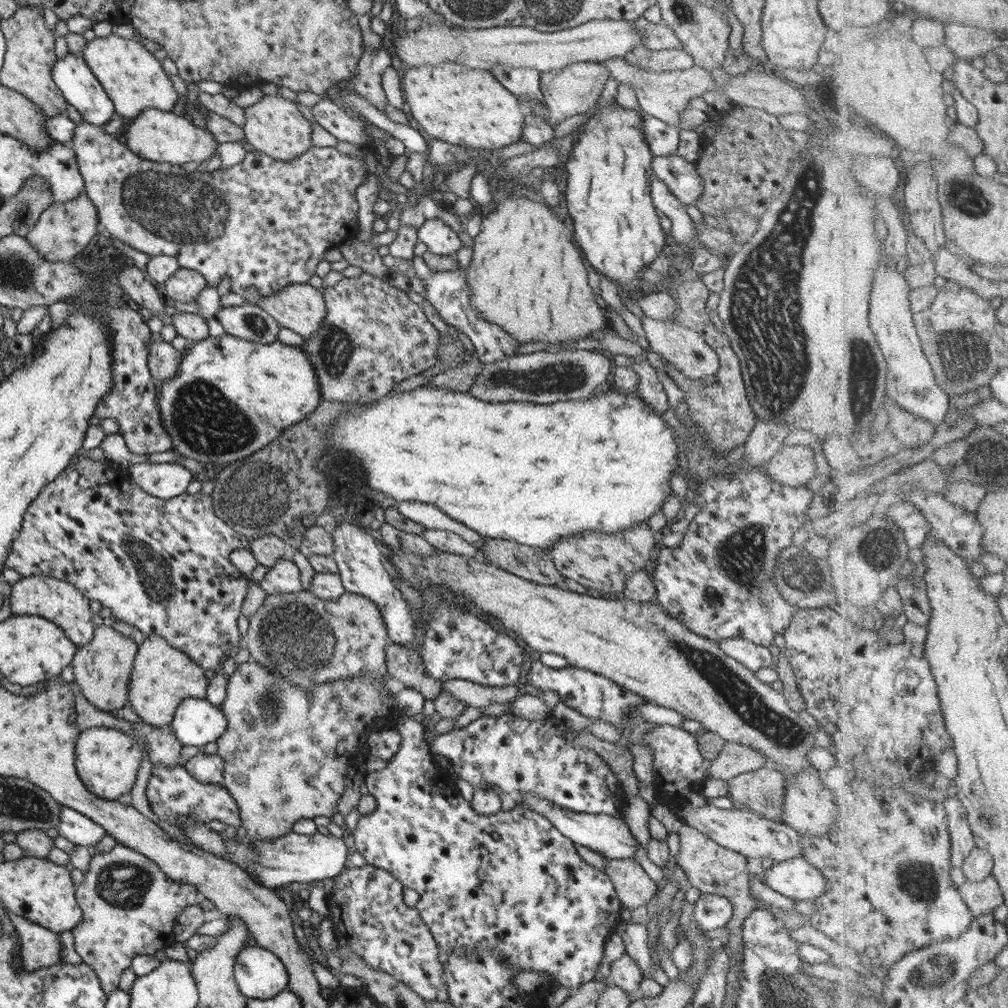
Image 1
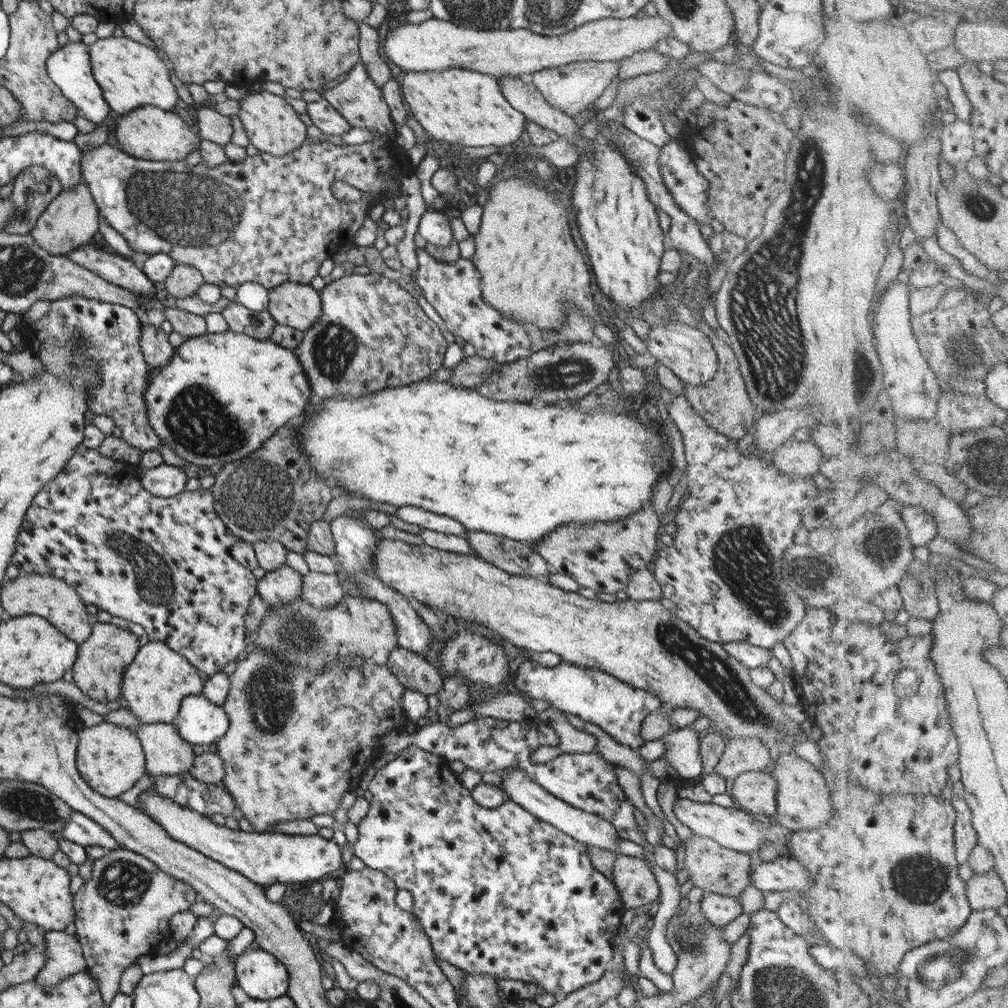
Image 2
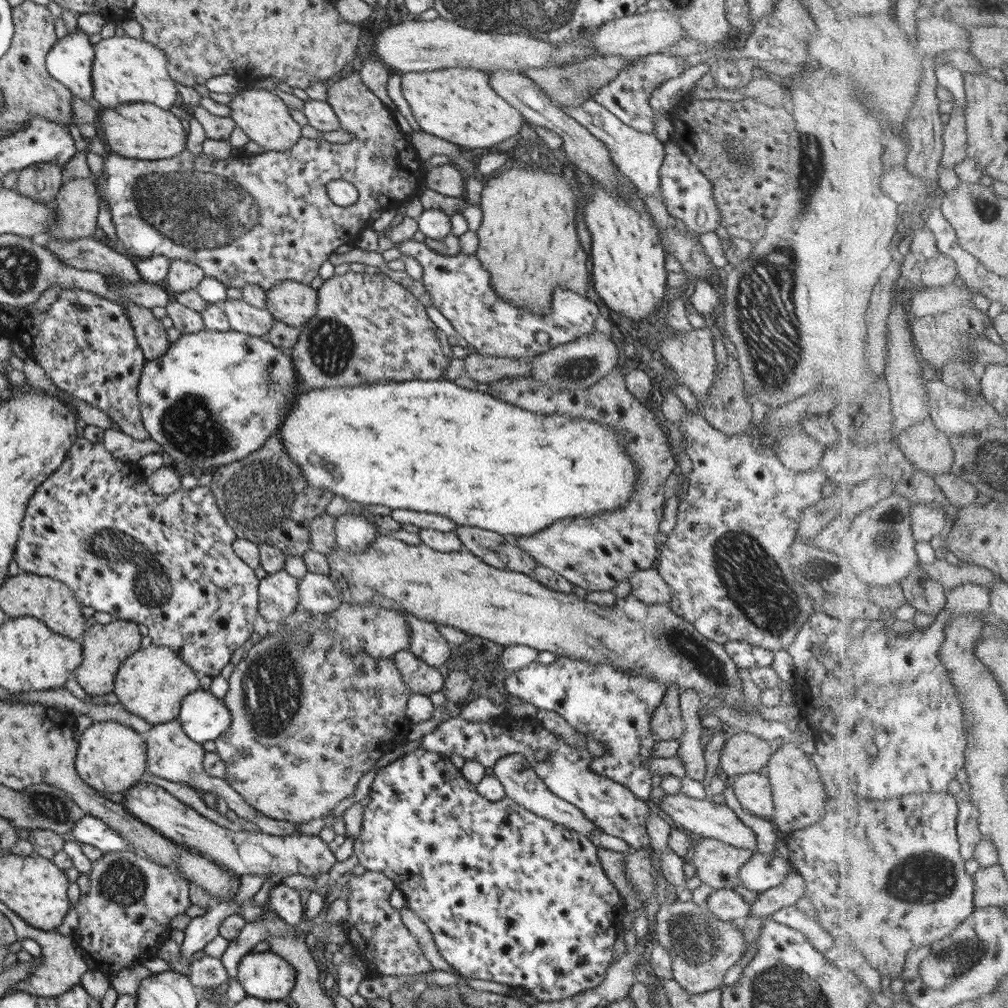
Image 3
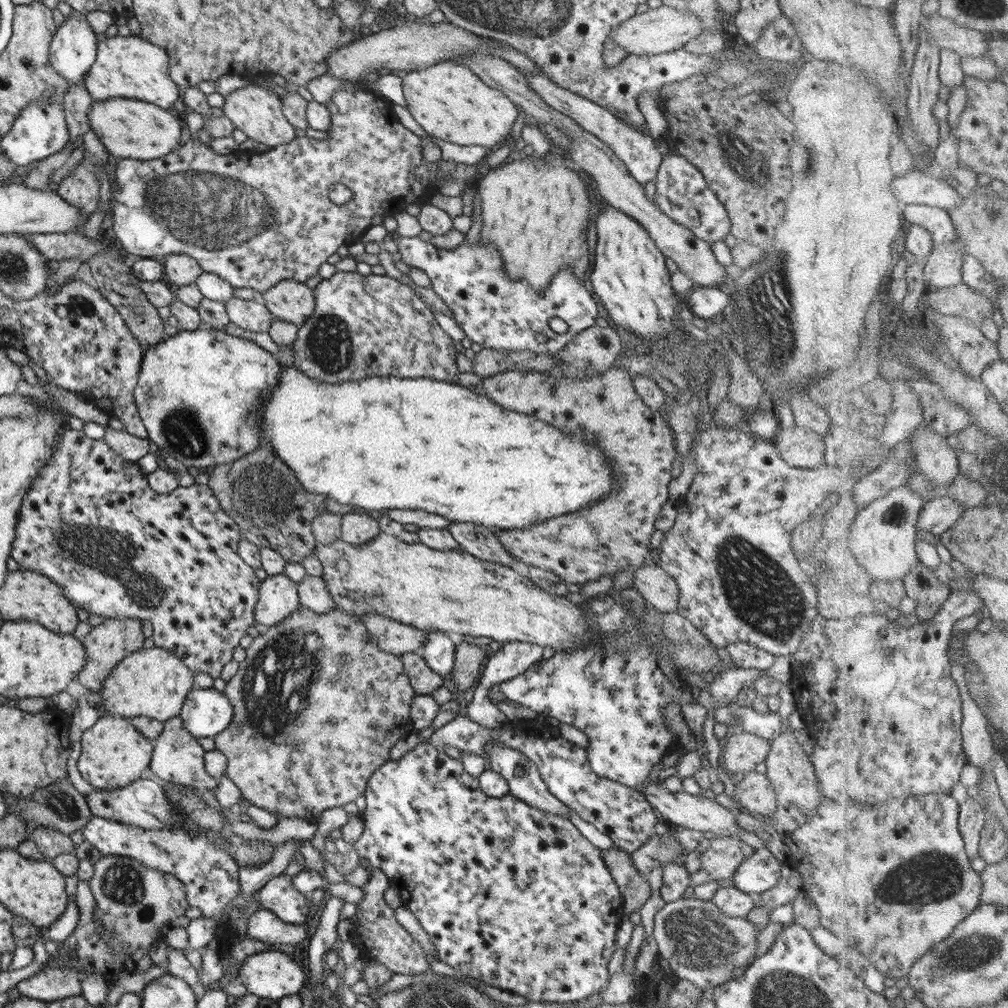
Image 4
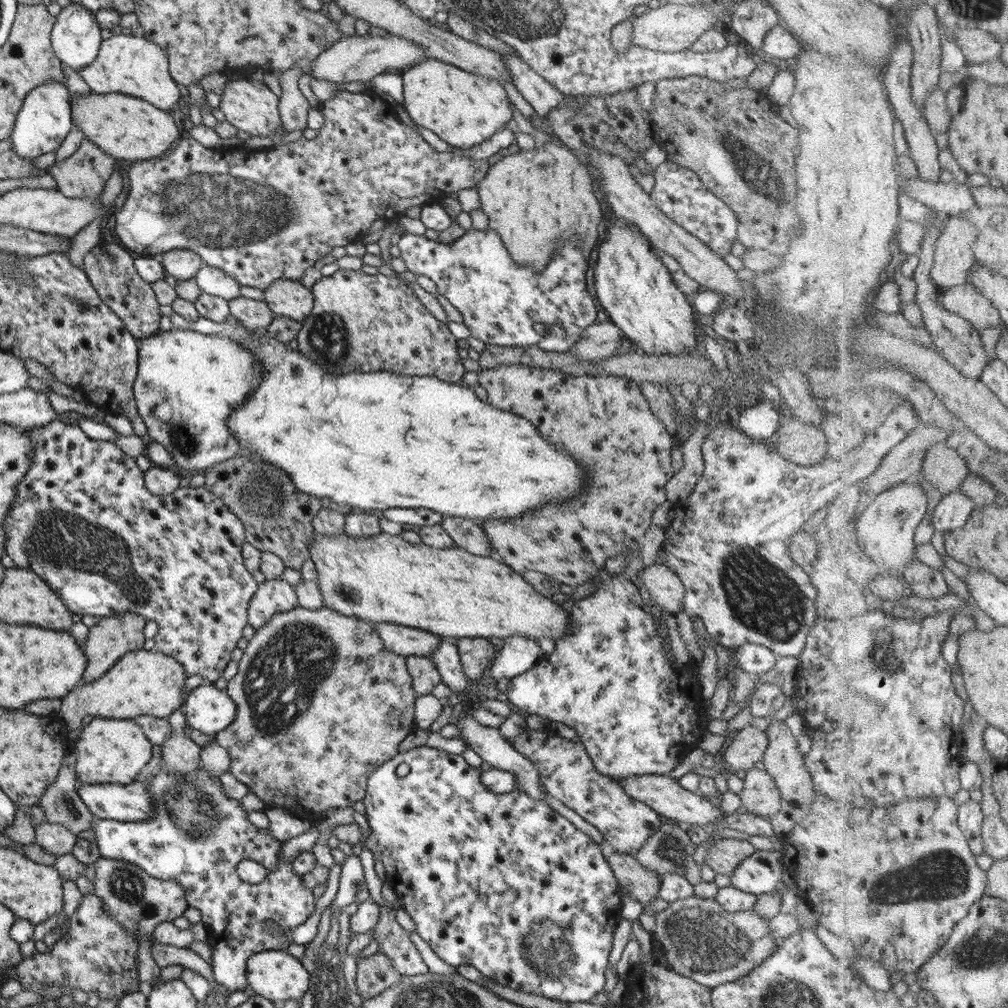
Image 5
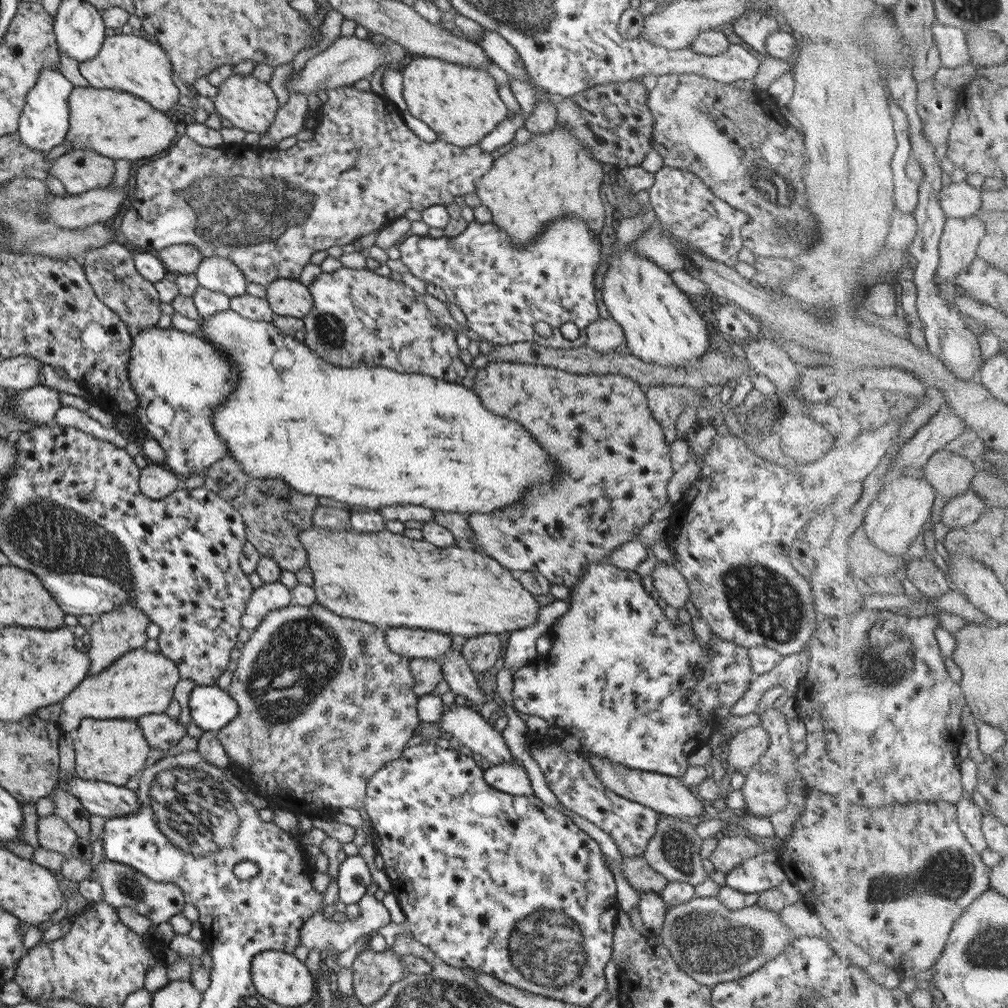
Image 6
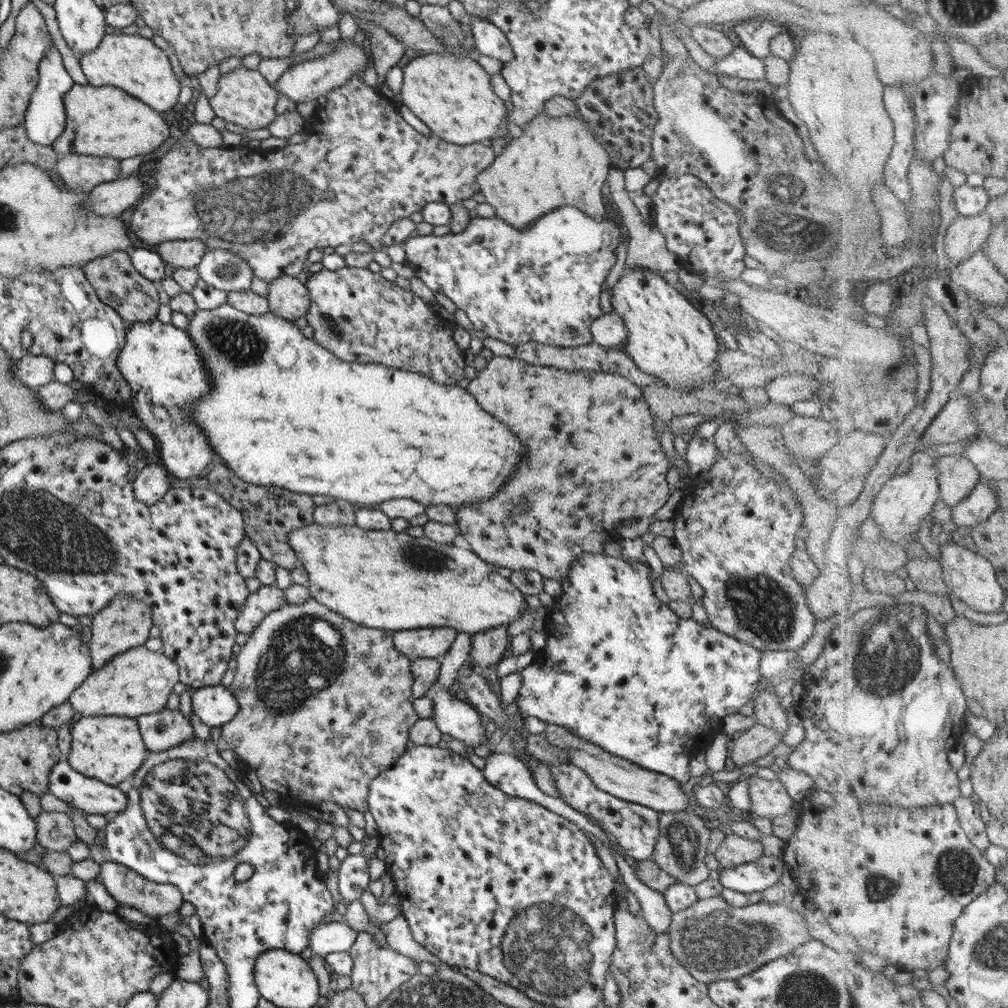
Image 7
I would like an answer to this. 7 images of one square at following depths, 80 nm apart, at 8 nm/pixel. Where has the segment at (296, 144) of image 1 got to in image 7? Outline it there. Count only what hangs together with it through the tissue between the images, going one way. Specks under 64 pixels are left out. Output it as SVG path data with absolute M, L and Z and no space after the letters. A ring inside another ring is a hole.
M239 67L219 78L217 92L208 98L208 103L215 117L223 119L225 123L240 126L245 131L254 131L266 129L276 118L275 100L276 93L257 70L245 70Z

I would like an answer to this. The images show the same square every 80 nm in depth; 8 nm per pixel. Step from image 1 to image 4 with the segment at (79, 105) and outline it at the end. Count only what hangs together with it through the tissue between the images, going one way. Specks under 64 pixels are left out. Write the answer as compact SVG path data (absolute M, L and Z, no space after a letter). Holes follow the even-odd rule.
M71 11L49 41L49 67L67 84L84 86L85 74L96 58L97 43L95 33L84 15Z

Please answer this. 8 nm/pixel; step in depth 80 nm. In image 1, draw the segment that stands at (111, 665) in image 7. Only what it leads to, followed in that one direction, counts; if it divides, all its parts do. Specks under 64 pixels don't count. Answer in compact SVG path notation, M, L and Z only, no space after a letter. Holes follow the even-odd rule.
M153 634L146 636L137 647L133 668L128 681L127 698L133 712L140 720L154 727L171 722L177 705L186 698L205 699L208 683L205 670L191 661L185 652L173 648L164 638Z

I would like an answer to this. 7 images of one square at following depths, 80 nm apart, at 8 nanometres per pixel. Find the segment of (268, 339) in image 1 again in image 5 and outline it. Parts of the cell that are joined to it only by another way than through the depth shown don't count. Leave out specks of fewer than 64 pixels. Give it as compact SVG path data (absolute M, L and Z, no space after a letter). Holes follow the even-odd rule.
M240 296L228 300L228 311L230 316L237 319L239 325L247 330L266 328L275 316L265 301Z

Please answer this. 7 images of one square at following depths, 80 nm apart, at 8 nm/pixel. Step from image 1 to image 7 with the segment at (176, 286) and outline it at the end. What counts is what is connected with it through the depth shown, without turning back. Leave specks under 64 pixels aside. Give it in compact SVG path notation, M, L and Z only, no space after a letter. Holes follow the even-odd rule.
M168 240L154 247L168 269L195 267L207 249L200 240Z

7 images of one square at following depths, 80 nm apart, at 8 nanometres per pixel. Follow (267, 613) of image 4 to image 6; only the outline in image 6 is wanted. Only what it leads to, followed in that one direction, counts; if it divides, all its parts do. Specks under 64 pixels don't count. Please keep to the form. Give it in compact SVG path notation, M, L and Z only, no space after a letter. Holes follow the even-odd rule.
M279 580L263 583L257 589L252 590L244 612L240 616L240 628L251 632L267 613L286 608L290 604L290 590L287 590Z

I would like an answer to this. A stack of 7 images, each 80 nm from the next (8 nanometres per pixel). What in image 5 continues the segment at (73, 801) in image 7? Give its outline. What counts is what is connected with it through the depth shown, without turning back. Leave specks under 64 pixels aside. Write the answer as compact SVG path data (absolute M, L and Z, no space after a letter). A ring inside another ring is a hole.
M133 780L127 785L81 783L76 791L93 819L144 821L153 815L153 802L146 782Z

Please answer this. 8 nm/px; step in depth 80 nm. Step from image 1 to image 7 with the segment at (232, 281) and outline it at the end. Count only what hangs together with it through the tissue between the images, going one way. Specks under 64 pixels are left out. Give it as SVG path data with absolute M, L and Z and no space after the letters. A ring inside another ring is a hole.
M362 74L347 80L346 84L339 86L330 92L324 100L321 100L321 108L317 108L313 120L309 122L309 130L303 143L285 145L274 150L260 151L249 146L239 144L237 146L221 146L217 148L201 148L190 139L177 141L171 149L163 153L163 158L155 163L154 168L147 171L149 182L143 197L137 204L135 210L131 212L131 218L126 223L126 229L133 236L134 240L139 240L144 247L154 249L159 243L168 240L200 240L207 249L223 249L225 252L235 253L240 256L252 270L253 276L270 283L278 276L295 276L301 278L303 262L305 262L307 252L311 248L325 248L330 246L335 248L339 244L351 244L353 242L367 242L372 250L382 250L386 247L381 243L381 238L385 230L401 220L407 218L413 212L420 212L425 204L431 202L443 202L449 206L460 203L465 199L471 199L475 193L480 192L480 186L475 182L476 176L485 170L495 158L493 149L485 142L476 142L459 146L439 140L437 136L421 136L405 123L405 120L398 114L397 105L386 99L378 89L371 88L363 82Z

